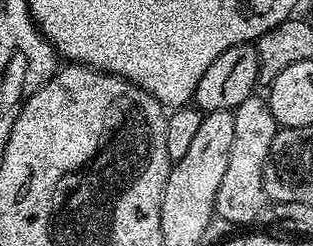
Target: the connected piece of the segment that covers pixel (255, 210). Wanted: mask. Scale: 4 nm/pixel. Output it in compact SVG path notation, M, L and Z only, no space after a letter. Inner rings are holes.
M254 93L237 107L233 108L235 121L235 137L231 141L231 157L227 157L227 173L223 173L223 181L219 184L215 197L215 215L226 218L236 225L253 223L267 207L263 173L265 162L271 153L271 141L275 141L279 125L271 113L268 102Z

